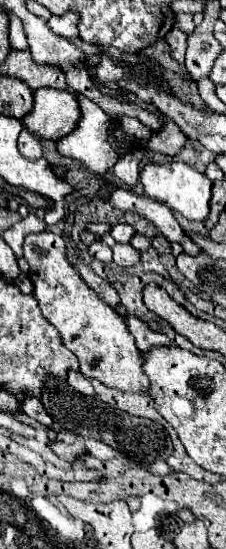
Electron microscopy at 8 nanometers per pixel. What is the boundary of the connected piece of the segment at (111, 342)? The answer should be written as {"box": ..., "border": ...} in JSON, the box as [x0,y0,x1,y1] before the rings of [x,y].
{"box":[23,231,149,393],"border":[[[51,231],[27,235],[23,251],[35,287],[33,297],[39,301],[47,321],[59,331],[61,343],[79,359],[79,373],[123,393],[147,393],[149,379],[143,373],[145,359],[133,335],[121,315],[75,275],[75,269],[65,257],[65,241],[61,235]]]}

